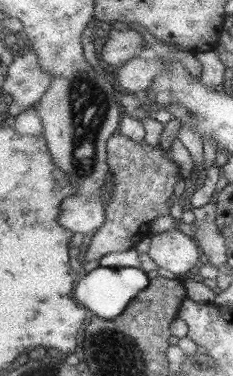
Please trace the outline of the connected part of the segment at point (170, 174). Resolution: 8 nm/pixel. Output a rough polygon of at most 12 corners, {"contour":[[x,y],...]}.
{"contour":[[110,136],[113,192],[87,260],[134,249],[169,215],[181,168]]}

